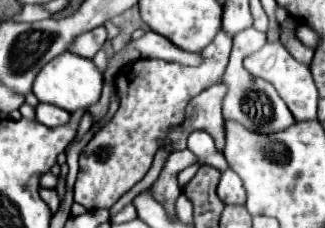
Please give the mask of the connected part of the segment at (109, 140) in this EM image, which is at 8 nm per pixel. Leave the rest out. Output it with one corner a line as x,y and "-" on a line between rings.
221,30
215,40
201,52
203,64
197,68
145,58
123,66
115,76
119,108
113,118
89,140
79,156
75,202
85,206
87,210
111,208
125,192
129,192
151,168
153,156
167,132
183,124
189,100
201,94
205,88
221,82
229,52
231,40

